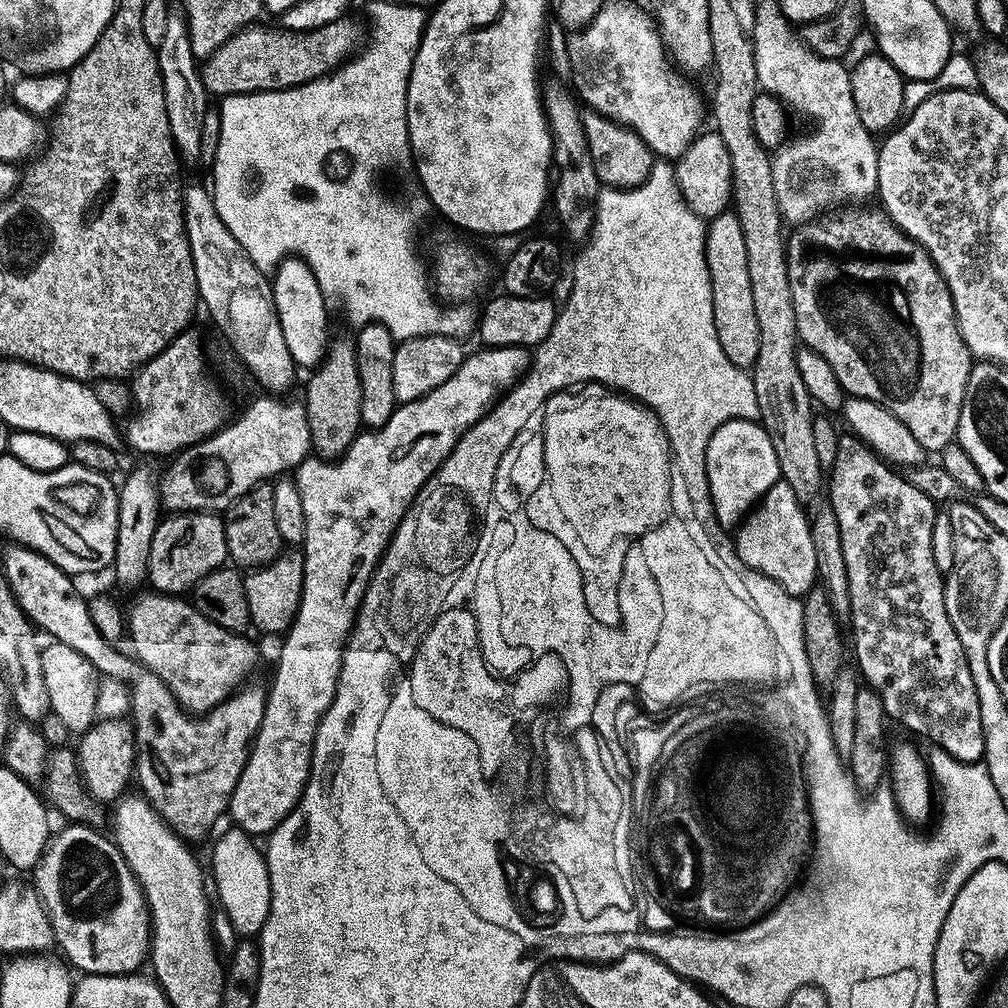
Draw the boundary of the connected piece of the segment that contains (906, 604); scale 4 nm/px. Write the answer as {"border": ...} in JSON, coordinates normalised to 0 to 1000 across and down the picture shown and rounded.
{"border":[[[846,431],[832,434],[830,450],[821,473],[819,491],[827,502],[827,510],[831,510],[835,554],[842,573],[843,623],[845,635],[849,638],[847,659],[856,678],[874,690],[877,708],[882,715],[890,714],[895,721],[918,730],[925,740],[942,748],[950,756],[973,757],[976,729],[974,707],[970,705],[970,685],[966,685],[966,673],[962,673],[962,661],[954,637],[950,637],[950,629],[946,629],[946,621],[942,621],[938,609],[937,571],[931,562],[927,562],[924,531],[930,501]]]}

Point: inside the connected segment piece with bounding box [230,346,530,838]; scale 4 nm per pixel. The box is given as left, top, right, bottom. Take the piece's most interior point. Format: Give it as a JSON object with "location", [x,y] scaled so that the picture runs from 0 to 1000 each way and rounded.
{"location":[350,501]}

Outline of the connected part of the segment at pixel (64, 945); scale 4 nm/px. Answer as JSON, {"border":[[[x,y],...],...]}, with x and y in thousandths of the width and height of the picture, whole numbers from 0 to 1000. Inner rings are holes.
{"border":[[[68,816],[65,820],[49,832],[34,865],[37,873],[34,880],[48,908],[55,939],[63,943],[63,951],[72,961],[80,960],[80,965],[89,968],[126,968],[134,965],[138,961],[135,959],[148,951],[151,936],[147,897],[143,894],[143,885],[135,868],[102,824],[79,816]],[[79,857],[91,857],[92,863],[99,865],[103,886],[92,905],[87,905],[85,890],[71,889],[71,880],[79,869]]]}

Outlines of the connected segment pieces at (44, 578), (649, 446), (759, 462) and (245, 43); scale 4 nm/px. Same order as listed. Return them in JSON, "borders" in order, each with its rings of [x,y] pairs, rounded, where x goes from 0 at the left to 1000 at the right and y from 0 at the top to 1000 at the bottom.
{"borders":[[[[15,538],[7,542],[9,544],[4,548],[2,570],[8,575],[13,593],[32,618],[52,631],[55,638],[69,641],[69,645],[77,645],[77,649],[88,655],[100,672],[121,673],[128,666],[127,655],[118,647],[118,642],[105,637],[105,633],[97,629],[93,616],[89,614],[87,595],[79,592],[78,585],[71,580],[72,572],[33,544]]],[[[584,379],[570,387],[550,390],[540,400],[538,409],[542,419],[542,428],[544,428],[544,452],[540,472],[548,472],[548,488],[552,488],[552,496],[556,496],[556,504],[560,504],[560,512],[563,512],[563,516],[567,516],[567,520],[571,520],[571,524],[575,524],[575,532],[579,532],[579,536],[583,536],[583,540],[587,540],[587,544],[599,544],[599,540],[595,540],[595,528],[587,528],[587,520],[579,520],[579,516],[583,516],[583,508],[587,508],[587,504],[607,504],[607,512],[615,512],[615,524],[611,524],[611,528],[635,528],[635,524],[652,521],[652,516],[656,516],[659,512],[659,504],[663,503],[662,461],[666,453],[666,443],[663,440],[663,433],[655,422],[655,417],[646,405],[641,405],[622,392],[600,382]]],[[[722,417],[716,423],[712,423],[712,427],[708,427],[700,442],[700,474],[710,517],[720,526],[729,525],[757,494],[760,486],[764,486],[764,482],[768,482],[774,475],[772,450],[768,450],[768,438],[764,438],[758,422],[750,417]]],[[[348,15],[340,16],[335,22],[327,22],[310,32],[292,32],[277,27],[240,28],[197,64],[203,89],[211,96],[221,97],[245,91],[275,91],[319,77],[333,70],[358,47],[363,32],[349,19]]]]}

